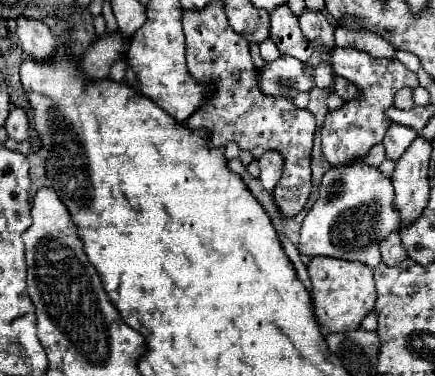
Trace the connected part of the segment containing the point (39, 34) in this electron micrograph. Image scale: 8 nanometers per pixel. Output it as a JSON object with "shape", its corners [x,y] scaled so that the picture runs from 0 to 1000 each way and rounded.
{"shape":[[[57,45],[39,51],[39,98],[57,146],[76,162],[103,168],[131,141],[131,104],[94,56],[71,56]]]}

